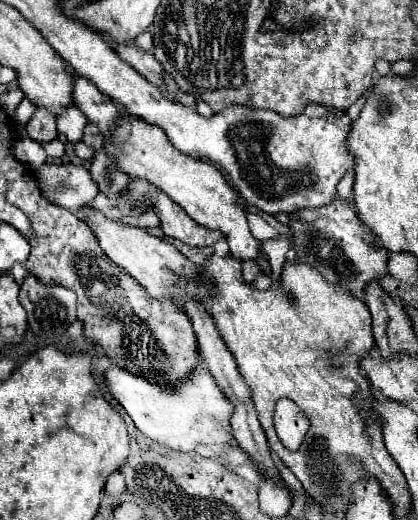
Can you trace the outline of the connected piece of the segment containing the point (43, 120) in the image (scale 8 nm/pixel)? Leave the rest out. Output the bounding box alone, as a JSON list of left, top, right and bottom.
[26,106,58,142]

